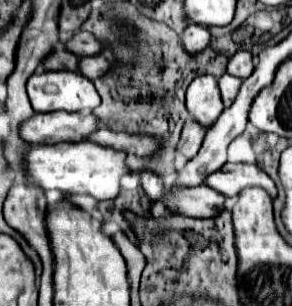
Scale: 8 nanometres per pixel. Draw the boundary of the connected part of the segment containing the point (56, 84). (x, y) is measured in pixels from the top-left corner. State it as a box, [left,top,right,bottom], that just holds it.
[28,72,100,112]

